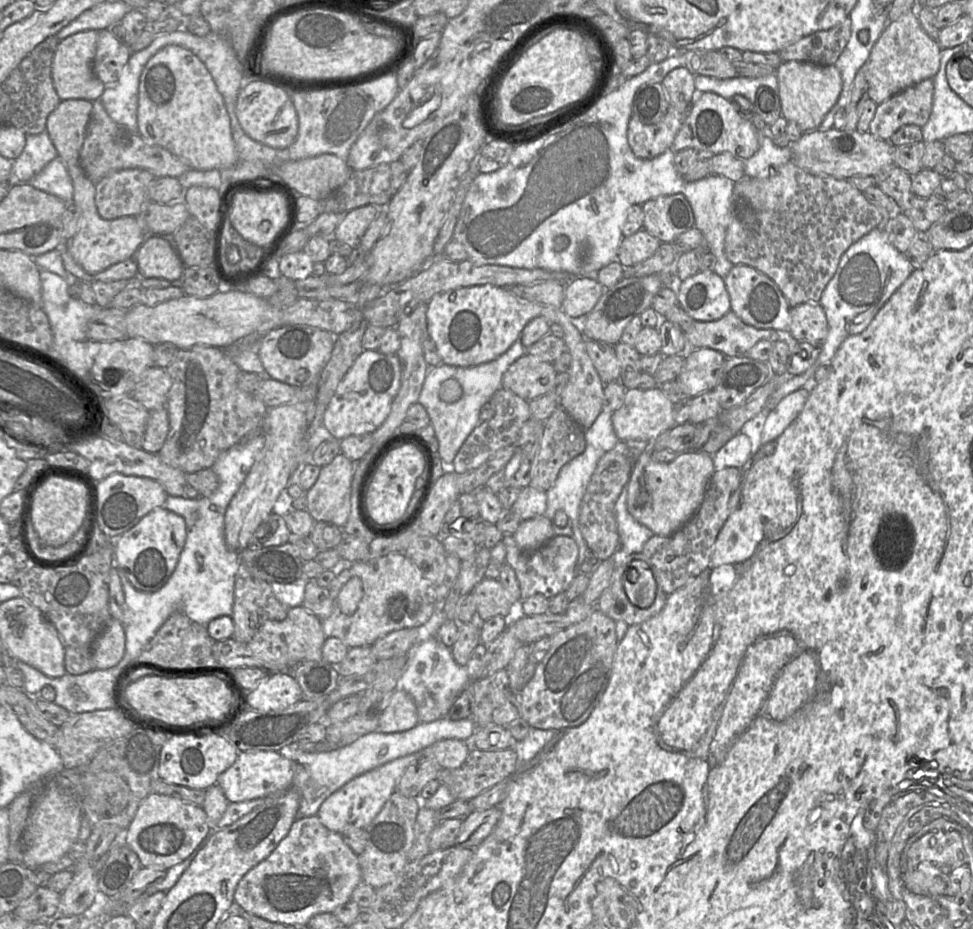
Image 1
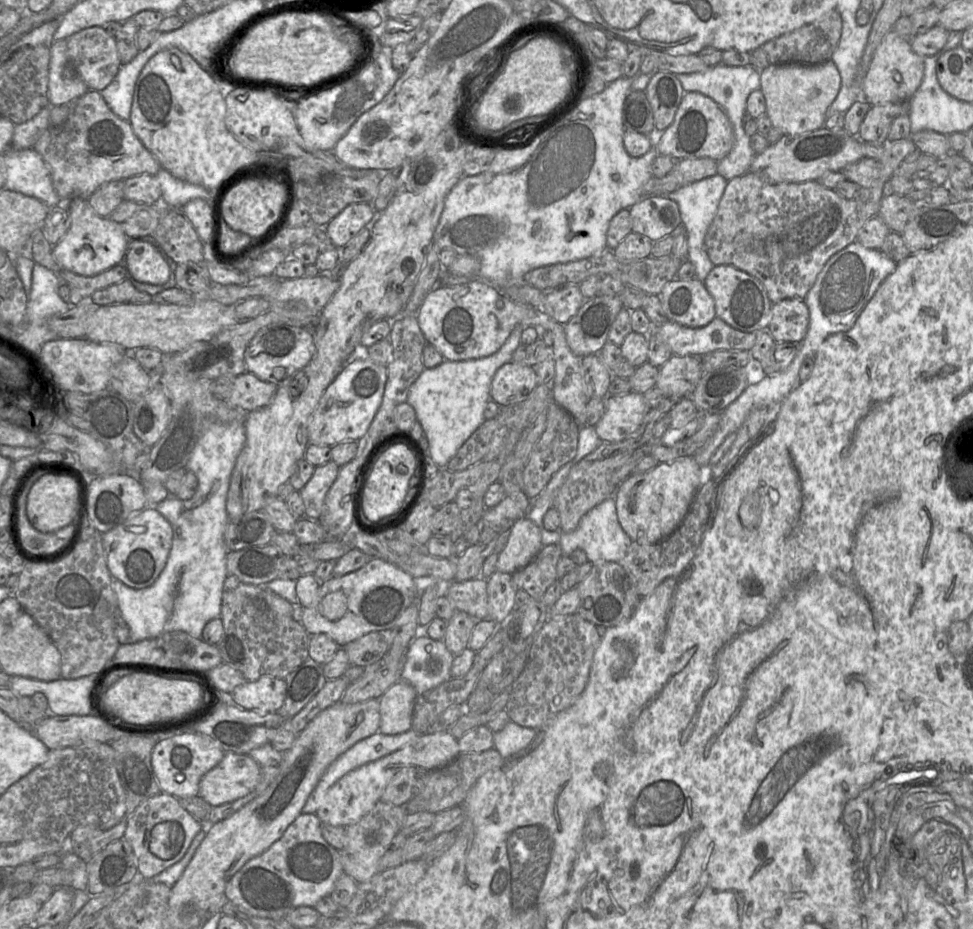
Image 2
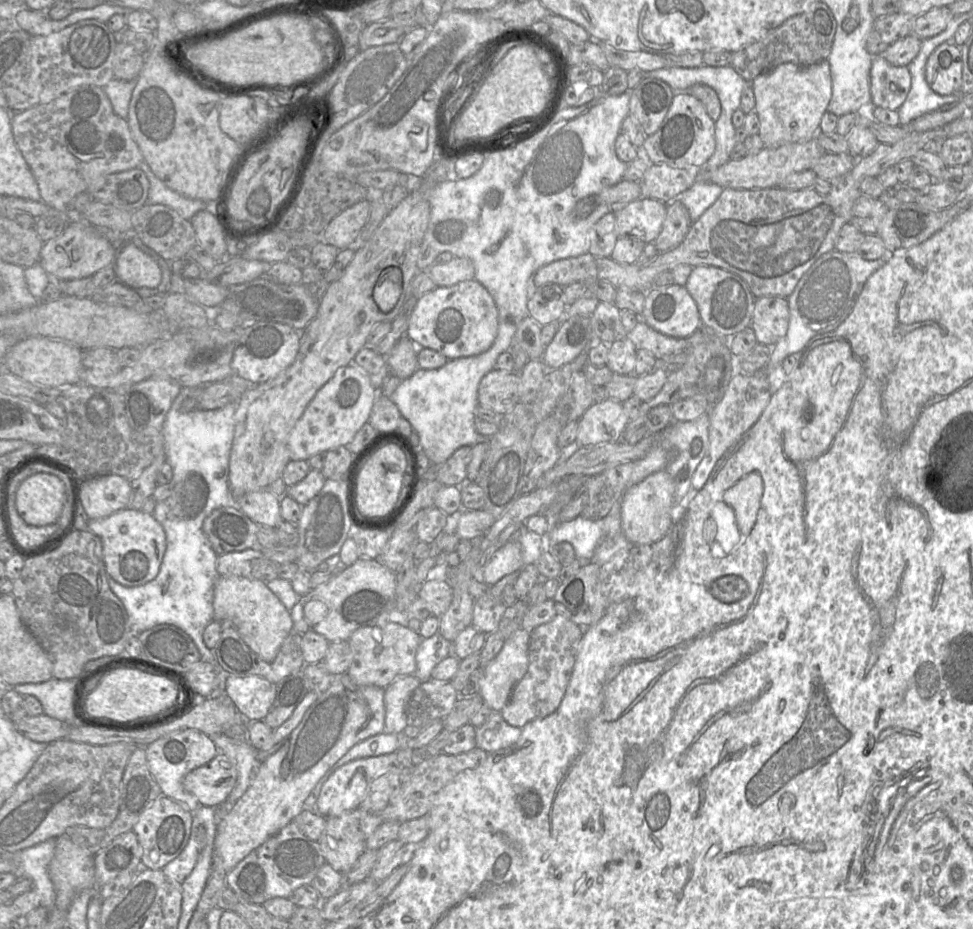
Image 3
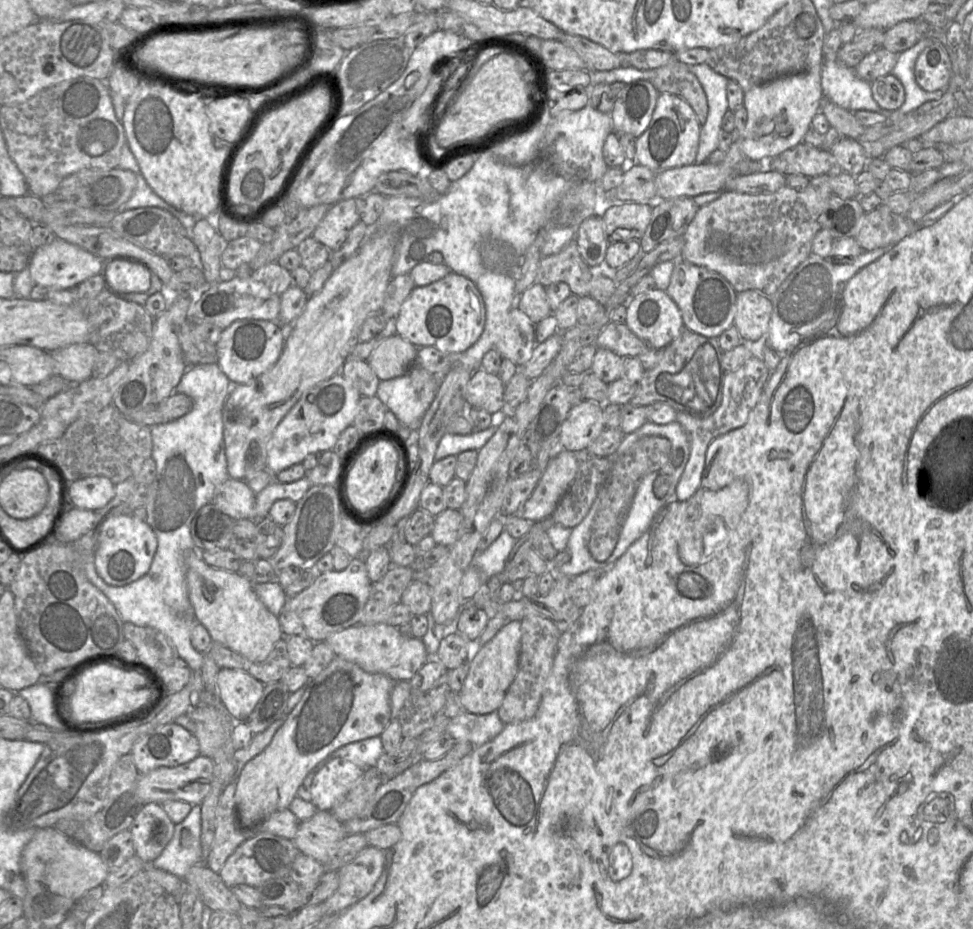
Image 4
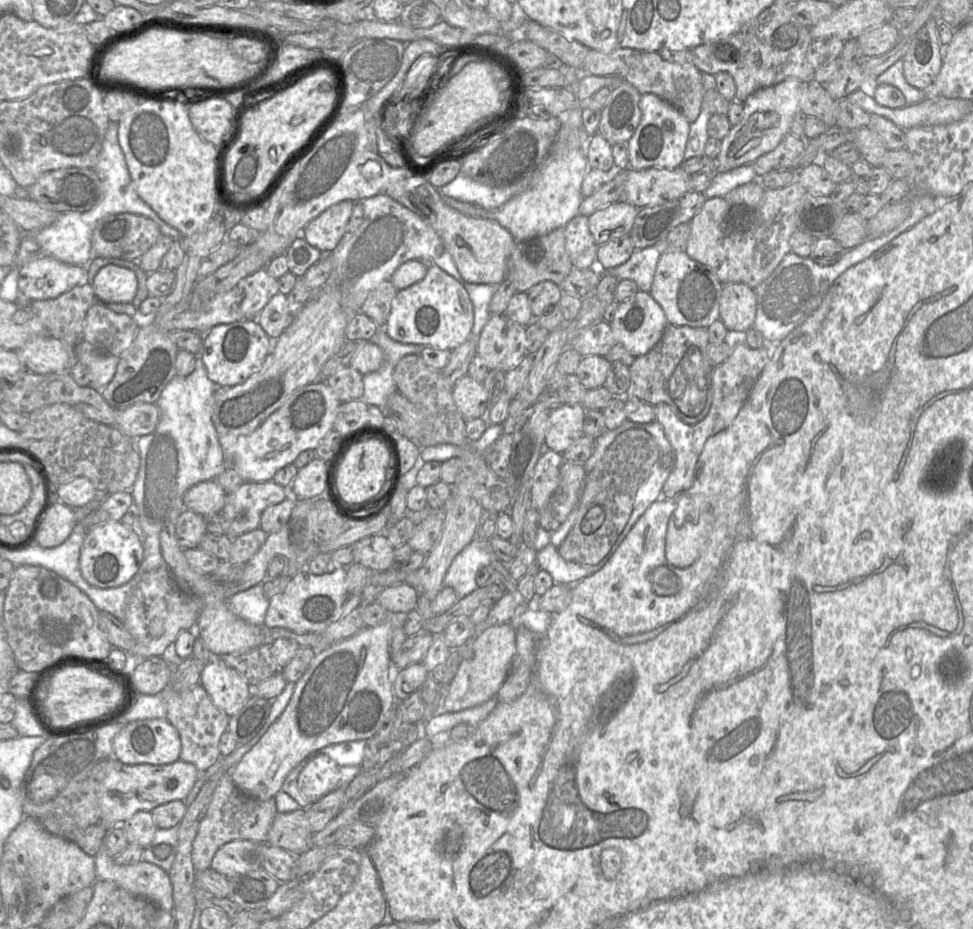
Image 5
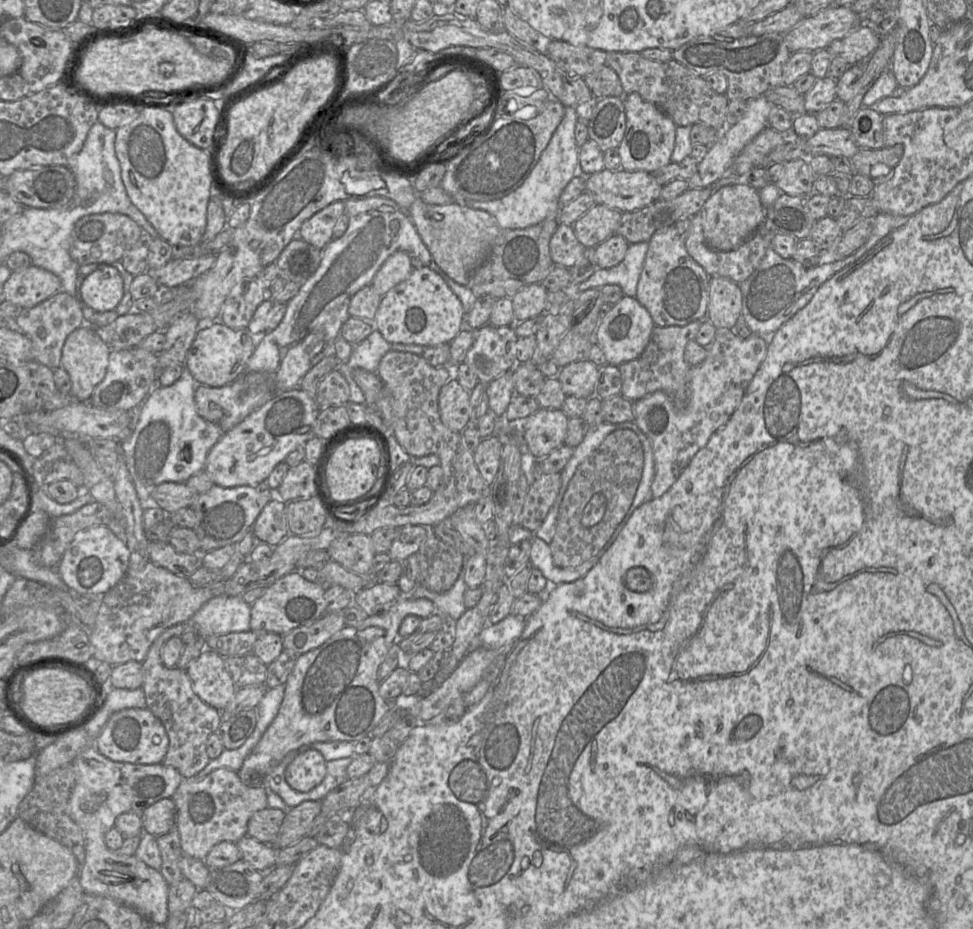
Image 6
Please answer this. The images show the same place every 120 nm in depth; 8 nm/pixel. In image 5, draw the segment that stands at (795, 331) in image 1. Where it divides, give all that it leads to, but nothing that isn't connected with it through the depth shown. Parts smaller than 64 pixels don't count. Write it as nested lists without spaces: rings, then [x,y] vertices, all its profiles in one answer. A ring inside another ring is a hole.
[[[743,283],[723,284],[720,298],[720,320],[728,331],[746,332],[754,327],[756,294]]]

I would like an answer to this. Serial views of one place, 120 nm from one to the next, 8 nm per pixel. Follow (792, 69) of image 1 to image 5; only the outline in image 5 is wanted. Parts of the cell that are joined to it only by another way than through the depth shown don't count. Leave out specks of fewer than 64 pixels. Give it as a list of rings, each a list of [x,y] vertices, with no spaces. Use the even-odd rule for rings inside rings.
[[[798,78],[784,81],[752,93],[743,102],[742,120],[732,126],[728,135],[721,140],[721,150],[716,157],[718,173],[724,173],[746,164],[752,164],[760,156],[774,150],[789,133],[794,117],[800,112],[799,101],[805,82]]]

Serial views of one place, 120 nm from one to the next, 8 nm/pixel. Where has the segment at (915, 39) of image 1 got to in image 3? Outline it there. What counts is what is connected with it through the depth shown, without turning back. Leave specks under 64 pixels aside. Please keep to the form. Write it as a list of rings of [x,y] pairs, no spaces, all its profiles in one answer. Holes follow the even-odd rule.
[[[880,54],[873,55],[870,70],[871,106],[897,110],[904,103],[911,87],[907,66],[890,64]]]

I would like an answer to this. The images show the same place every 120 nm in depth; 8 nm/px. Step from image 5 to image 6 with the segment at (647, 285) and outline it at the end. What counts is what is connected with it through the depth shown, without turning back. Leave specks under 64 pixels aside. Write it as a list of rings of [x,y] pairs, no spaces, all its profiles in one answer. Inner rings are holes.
[[[648,242],[629,244],[624,259],[618,265],[612,268],[598,268],[591,277],[576,286],[576,292],[618,285],[624,296],[635,297],[648,247]]]

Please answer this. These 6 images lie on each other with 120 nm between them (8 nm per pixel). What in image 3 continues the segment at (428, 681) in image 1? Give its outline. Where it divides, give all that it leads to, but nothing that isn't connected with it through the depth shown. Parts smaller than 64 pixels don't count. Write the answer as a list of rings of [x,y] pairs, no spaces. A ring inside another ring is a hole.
[[[439,632],[429,638],[422,638],[416,652],[416,670],[413,675],[421,683],[429,681],[434,667],[451,654],[451,643]]]

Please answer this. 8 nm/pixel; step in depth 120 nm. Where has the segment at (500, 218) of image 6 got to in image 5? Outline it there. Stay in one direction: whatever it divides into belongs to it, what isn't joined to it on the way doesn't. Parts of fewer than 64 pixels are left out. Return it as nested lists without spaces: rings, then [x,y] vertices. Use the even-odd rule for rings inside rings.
[[[581,74],[576,84],[569,86],[578,98],[578,107],[571,109],[563,117],[565,125],[558,131],[549,154],[530,178],[530,186],[502,206],[486,209],[490,211],[492,219],[507,229],[516,241],[527,240],[557,228],[564,228],[571,219],[579,215],[579,207],[583,200],[582,182],[591,169],[587,161],[587,143],[590,137],[582,129],[584,100],[590,99],[601,88],[614,87],[621,81],[624,79],[619,76]]]

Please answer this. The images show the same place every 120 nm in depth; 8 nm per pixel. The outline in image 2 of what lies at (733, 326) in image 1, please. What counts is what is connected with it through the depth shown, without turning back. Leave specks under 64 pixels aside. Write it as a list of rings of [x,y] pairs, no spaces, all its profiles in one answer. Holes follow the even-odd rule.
[[[715,317],[700,328],[689,328],[675,322],[654,325],[651,334],[666,343],[677,356],[700,357],[719,350],[750,350],[756,335],[737,330],[722,319]]]

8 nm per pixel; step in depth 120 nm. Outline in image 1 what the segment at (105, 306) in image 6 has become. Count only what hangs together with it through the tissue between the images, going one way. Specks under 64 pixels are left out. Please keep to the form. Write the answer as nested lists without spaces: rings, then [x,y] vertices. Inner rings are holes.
[[[148,234],[144,242],[136,251],[133,259],[137,265],[137,272],[146,278],[157,278],[173,281],[183,273],[184,264],[177,248],[174,249],[170,242],[157,234]]]

